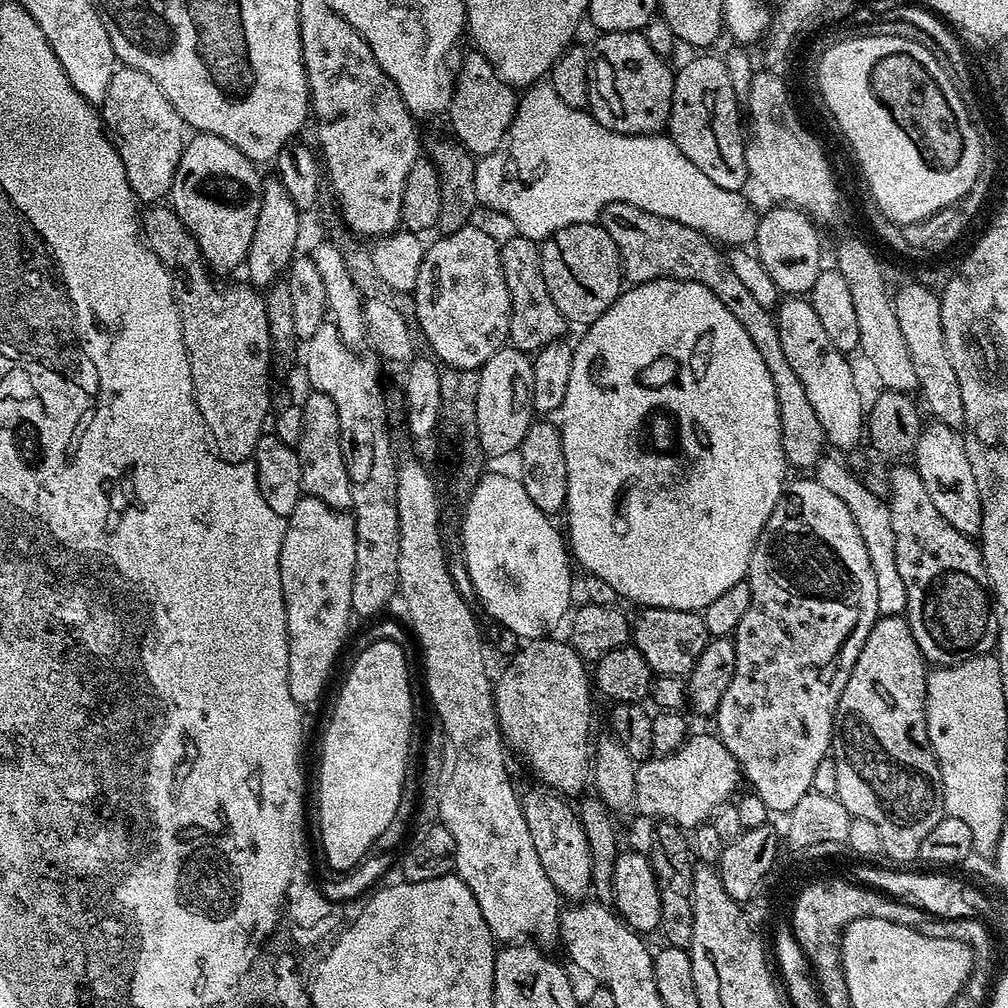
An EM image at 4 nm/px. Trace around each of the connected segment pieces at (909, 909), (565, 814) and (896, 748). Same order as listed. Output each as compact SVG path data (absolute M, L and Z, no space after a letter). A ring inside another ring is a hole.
M846 880L841 883L820 884L815 888L810 888L807 884L804 886L806 890L800 897L799 907L790 915L790 925L815 976L841 976L844 973L840 963L840 938L850 922L867 916L905 916L911 921L914 916L913 907L904 901L893 899L871 887L854 886ZM896 908L900 908L900 912L896 912Z
M543 786L535 787L523 793L522 803L526 826L530 826L530 838L534 841L534 850L538 850L542 870L546 870L546 878L554 882L565 901L583 901L592 892L592 855L590 842L586 842L586 830L582 830L577 809L573 805L571 808L565 797Z
M903 615L880 616L876 624L870 630L866 642L862 646L862 654L858 654L858 662L850 670L850 678L846 678L846 690L842 690L842 698L838 698L836 707L836 722L834 725L834 759L838 770L838 790L835 797L846 806L849 816L866 818L869 822L874 822L878 835L881 839L883 855L890 861L897 860L897 865L908 866L913 859L919 857L922 850L922 842L934 826L944 819L944 787L940 777L940 767L936 761L936 755L932 752L932 745L928 742L928 714L926 705L928 703L928 678L926 675L926 661L920 655L920 647L916 644L916 639L912 636L912 628Z

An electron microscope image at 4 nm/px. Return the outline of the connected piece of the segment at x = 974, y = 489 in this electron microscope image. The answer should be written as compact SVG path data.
M925 423L916 443L914 467L938 514L942 514L942 518L946 518L946 522L950 522L954 530L963 532L969 538L975 537L982 526L982 502L978 494L978 482L974 482L974 470L970 470L970 458L968 451L964 449L961 433L948 424Z

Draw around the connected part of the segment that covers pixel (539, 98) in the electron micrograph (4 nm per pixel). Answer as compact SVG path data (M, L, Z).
M537 82L531 85L519 97L516 113L512 119L512 125L508 127L508 134L504 137L504 143L501 144L499 150L496 152L491 152L489 156L481 156L476 160L476 198L483 207L485 204L486 207L493 208L494 211L508 216L509 222L516 227L513 229L519 235L537 242L543 242L551 238L558 230L562 230L571 224L590 224L599 221L600 214L606 205L613 204L614 202L633 204L642 210L653 212L667 220L682 222L686 226L696 228L700 232L703 232L709 240L719 242L724 246L748 246L756 238L758 212L755 212L748 205L748 200L744 197L744 194L731 192L730 190L722 190L722 186L714 186L714 182L710 182L710 178L706 178L706 174L702 174L702 170L698 170L698 166L694 166L694 162L690 162L690 158L686 158L686 154L682 154L682 150L678 150L678 146L674 143L671 136L667 134L627 136L621 132L611 132L609 128L599 124L587 111L566 106L566 102L562 102L562 98L558 98L558 94L552 88L551 83L548 82Z

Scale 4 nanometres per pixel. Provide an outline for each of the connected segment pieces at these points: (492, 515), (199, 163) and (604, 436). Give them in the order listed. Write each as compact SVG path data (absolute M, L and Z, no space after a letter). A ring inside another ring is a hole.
M486 472L481 476L475 486L475 490L472 491L465 501L466 508L462 520L462 550L464 552L462 563L467 570L467 574L469 574L475 599L480 600L483 608L491 617L491 621L506 626L508 630L513 630L514 634L518 634L521 640L531 642L536 639L543 639L553 633L551 631L561 622L563 617L564 619L567 617L571 609L572 570L570 566L572 567L572 560L568 546L563 533L561 531L559 533L557 528L552 524L551 520L553 519L547 513L539 510L538 506L534 505L534 502L531 501L529 494L526 492L526 488L522 486L520 480L515 475L510 476L502 472L491 472Z
M201 132L199 134L193 135L184 145L184 153L182 158L178 162L178 170L174 174L174 182L172 183L172 191L170 193L170 207L173 212L176 213L176 217L186 226L186 230L189 232L193 238L196 240L197 246L200 248L200 252L204 256L204 262L208 265L209 269L213 273L216 272L232 272L236 267L243 265L248 258L248 251L250 250L250 241L248 241L248 236L254 238L254 226L258 226L258 210L262 203L262 176L259 176L257 165L253 164L251 160L247 160L242 154L236 156L238 149L232 152L234 149L233 144L230 142L225 142L220 144L222 138L216 140L208 140L210 137L209 132Z
M665 278L663 280L651 280L645 284L631 285L627 290L621 291L618 299L610 306L610 310L606 310L606 314L598 317L593 324L587 325L583 332L584 337L577 343L575 342L572 349L573 365L570 369L570 382L566 388L566 396L563 398L558 411L562 454L566 454L566 517L568 516L566 540L570 545L571 555L577 565L580 563L585 568L585 573L602 578L603 581L613 586L620 598L633 600L636 606L703 613L704 608L710 606L710 602L715 602L725 590L730 590L730 586L734 586L747 577L754 546L758 542L758 538L762 534L774 506L778 506L780 495L784 493L786 461L782 450L782 438L780 437L778 398L774 398L774 382L770 382L770 370L766 370L766 362L762 362L762 354L758 354L754 342L750 342L750 334L746 334L746 330L742 330L742 322L738 322L738 318L734 318L734 314L730 314L730 310L726 310L726 306L722 306L722 302L718 302L718 298L714 293L706 290L706 286L689 280Z

